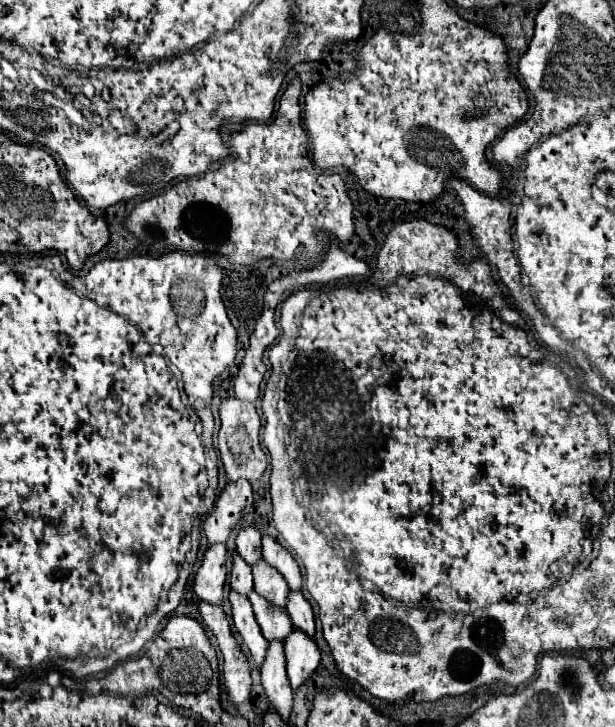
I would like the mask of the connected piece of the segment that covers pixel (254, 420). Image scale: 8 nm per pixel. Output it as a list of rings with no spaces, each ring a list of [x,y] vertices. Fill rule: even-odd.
[[[227,397],[219,405],[219,415],[221,415],[221,429],[219,429],[219,453],[221,461],[227,473],[229,481],[237,479],[247,479],[247,481],[257,481],[263,477],[263,471],[267,467],[267,457],[261,449],[259,443],[259,427],[261,419],[253,403],[245,403],[237,397]]]

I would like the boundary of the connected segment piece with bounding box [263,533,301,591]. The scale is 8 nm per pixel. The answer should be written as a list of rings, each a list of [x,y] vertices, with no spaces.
[[[263,533],[263,559],[269,561],[269,565],[273,565],[285,577],[285,581],[289,583],[289,589],[293,591],[301,589],[301,571],[297,561],[279,541],[275,541],[267,533]]]

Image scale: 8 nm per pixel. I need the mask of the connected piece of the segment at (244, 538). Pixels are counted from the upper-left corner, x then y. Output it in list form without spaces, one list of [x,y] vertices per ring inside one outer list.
[[[243,527],[237,535],[237,553],[253,565],[261,557],[261,533],[255,527]]]

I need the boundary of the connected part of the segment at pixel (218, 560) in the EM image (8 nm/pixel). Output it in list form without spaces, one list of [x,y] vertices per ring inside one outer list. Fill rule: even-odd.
[[[211,545],[203,553],[201,567],[195,573],[193,589],[199,599],[209,603],[223,603],[223,585],[225,585],[225,545]]]

